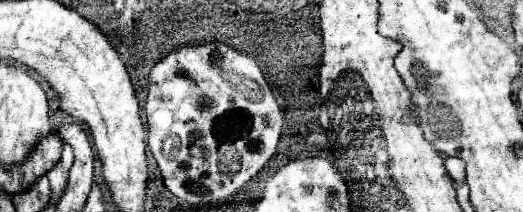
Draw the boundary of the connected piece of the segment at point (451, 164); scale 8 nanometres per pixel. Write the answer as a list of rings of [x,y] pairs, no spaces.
[[[443,157],[445,169],[453,179],[465,179],[465,163],[461,163],[457,157]]]

